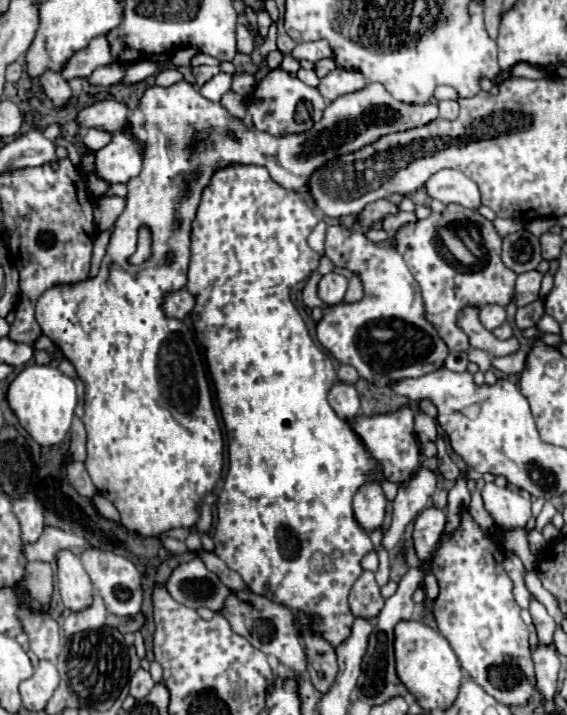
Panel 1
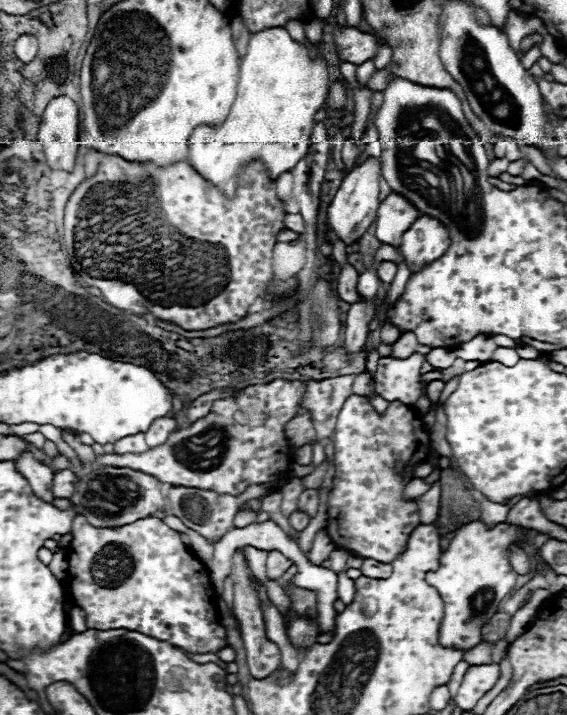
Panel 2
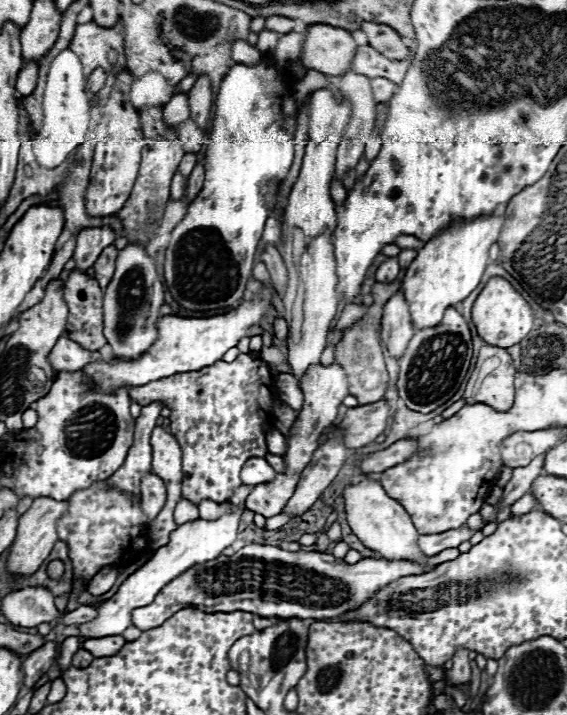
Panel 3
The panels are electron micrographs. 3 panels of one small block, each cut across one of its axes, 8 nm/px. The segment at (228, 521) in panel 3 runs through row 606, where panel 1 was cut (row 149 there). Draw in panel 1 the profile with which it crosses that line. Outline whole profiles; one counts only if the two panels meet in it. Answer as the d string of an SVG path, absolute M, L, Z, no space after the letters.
M114 132L110 144L96 152L96 176L108 184L128 182L130 178L140 174L142 154L140 146L136 146L126 134Z

